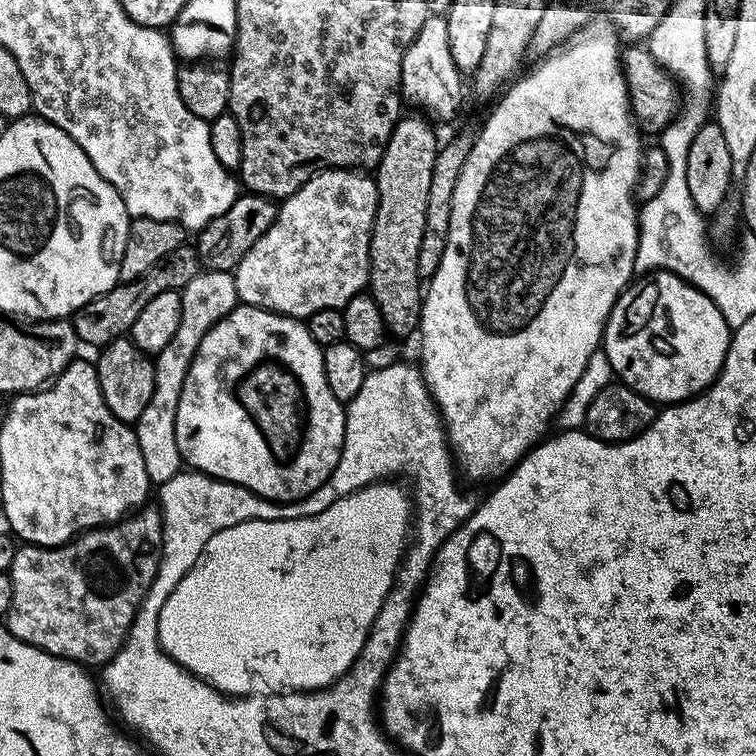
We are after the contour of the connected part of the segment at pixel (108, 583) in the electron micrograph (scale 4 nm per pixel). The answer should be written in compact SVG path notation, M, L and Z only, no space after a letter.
M141 506L131 514L124 517L123 520L91 529L87 532L80 533L74 540L68 541L66 544L59 544L57 548L42 548L39 544L24 544L17 547L14 554L14 562L10 569L12 578L12 601L10 602L10 610L6 617L8 629L17 636L22 642L26 642L30 646L40 648L44 652L49 652L55 656L60 656L64 660L72 660L75 664L91 666L91 664L107 665L120 651L122 645L129 639L130 633L136 622L136 615L140 612L142 602L146 598L146 594L150 590L150 586L156 577L156 571L160 565L160 551L162 550L162 534L164 533L164 523L160 517L159 507Z

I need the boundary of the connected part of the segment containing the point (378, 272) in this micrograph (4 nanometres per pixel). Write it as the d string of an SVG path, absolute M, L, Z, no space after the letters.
M401 115L397 120L394 130L390 134L390 142L386 142L386 150L382 154L380 163L374 169L374 179L376 181L376 193L380 201L376 207L376 217L374 218L374 226L372 227L372 237L370 238L370 258L368 259L368 283L370 285L370 294L374 298L374 302L378 302L378 310L382 310L382 318L384 319L385 329L389 333L392 332L396 336L408 336L417 331L420 326L420 305L422 303L422 278L418 274L418 246L422 246L422 230L426 230L426 194L430 194L430 174L434 170L434 158L438 151L438 139L436 140L436 132L431 128L433 125L429 123L423 115L416 116Z

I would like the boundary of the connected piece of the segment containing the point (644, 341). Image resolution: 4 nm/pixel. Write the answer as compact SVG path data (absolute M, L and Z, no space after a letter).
M649 272L633 279L614 302L604 327L602 351L619 383L630 386L657 405L667 406L679 404L681 400L691 400L716 381L731 341L732 332L726 318L722 318L722 310L718 310L718 306L714 306L706 294L672 272Z

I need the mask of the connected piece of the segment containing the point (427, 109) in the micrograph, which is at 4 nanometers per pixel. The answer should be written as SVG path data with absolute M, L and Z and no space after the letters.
M428 15L422 22L422 30L410 42L406 54L402 58L402 74L400 87L405 101L417 104L425 117L436 120L452 120L460 112L466 96L466 84L462 81L462 73L454 66L454 58L450 55L450 37L446 31L446 15Z

